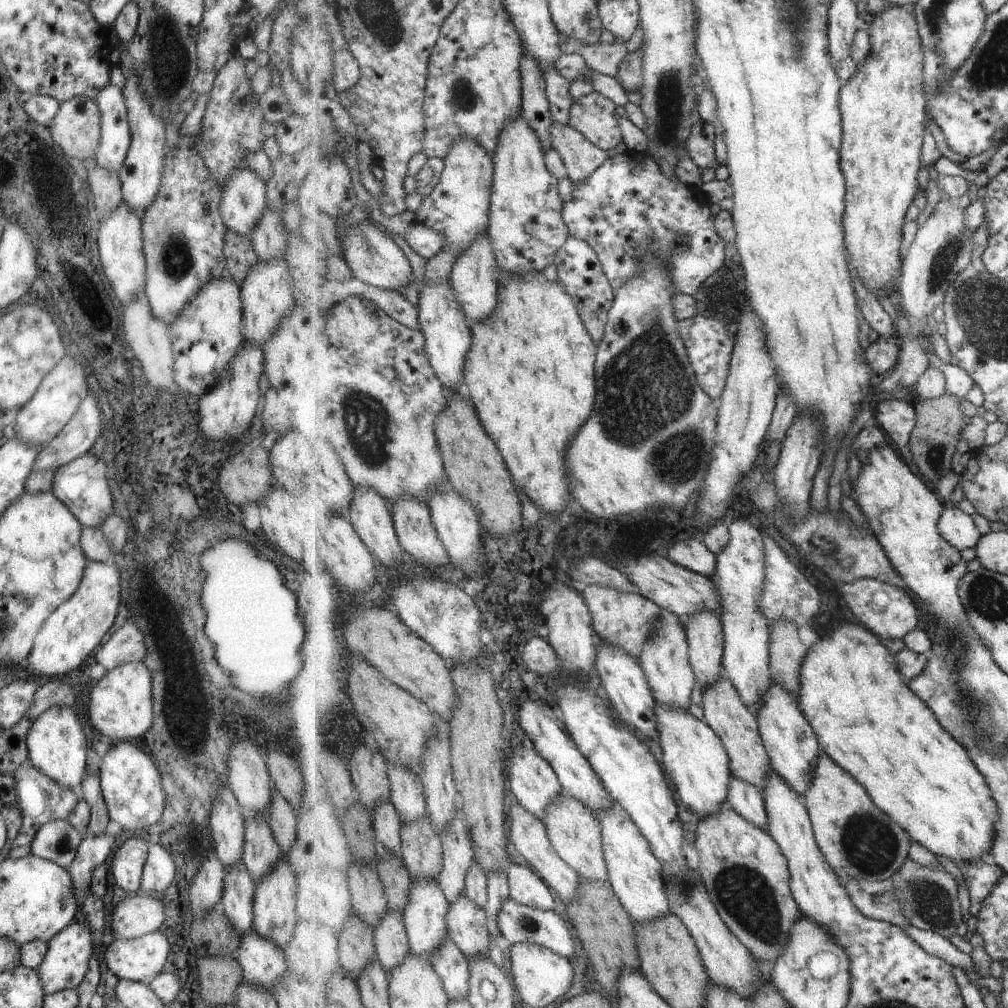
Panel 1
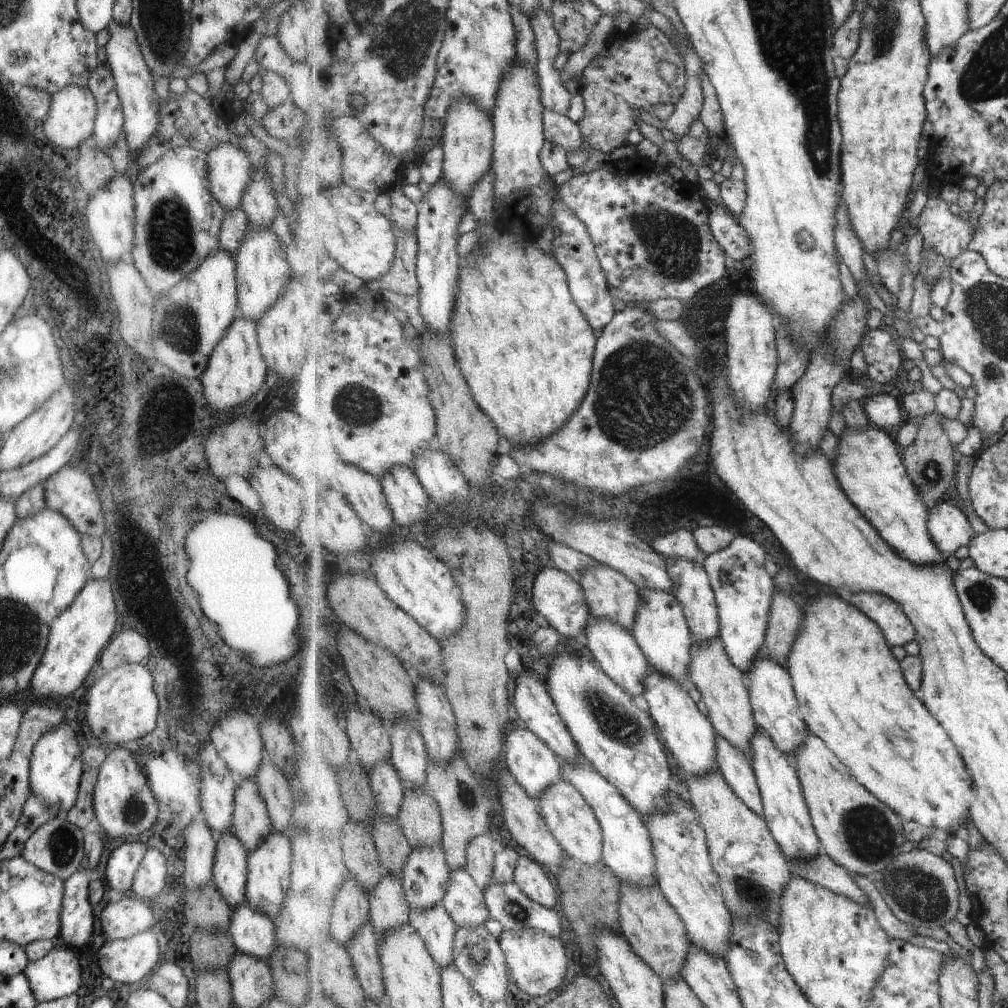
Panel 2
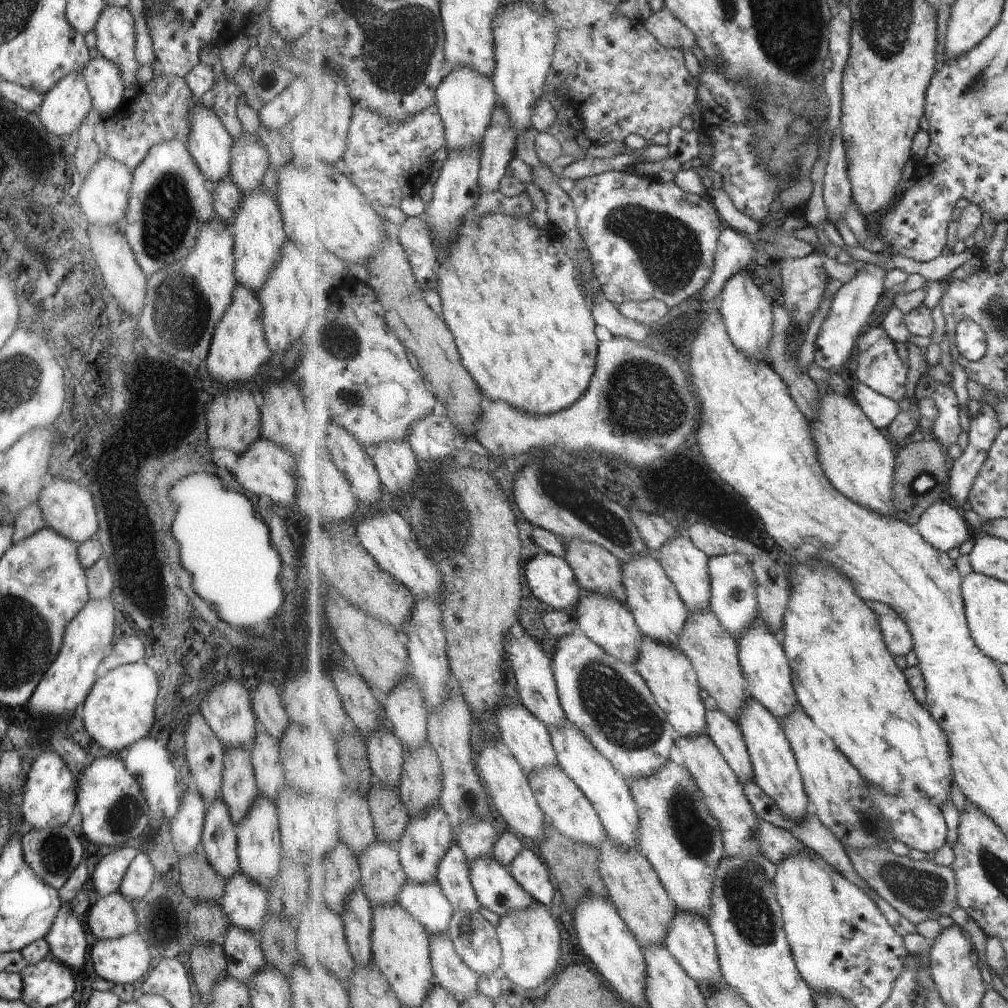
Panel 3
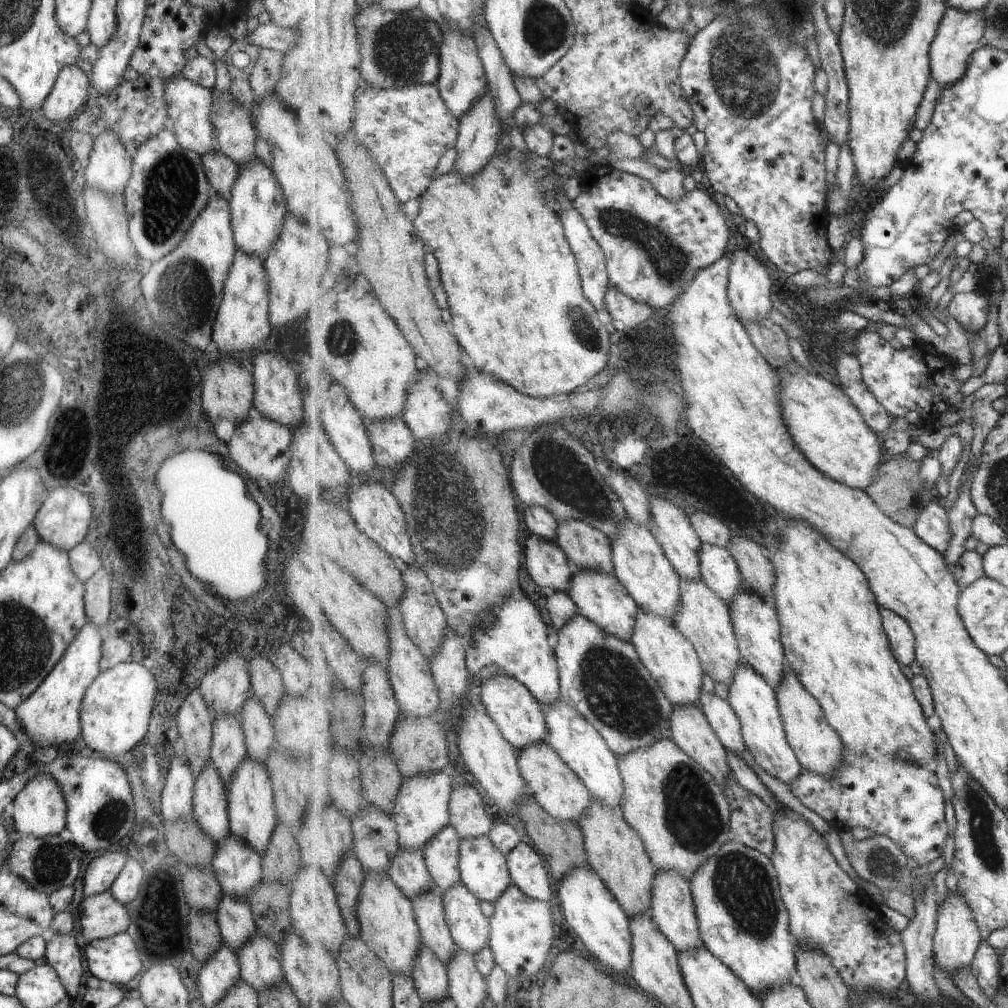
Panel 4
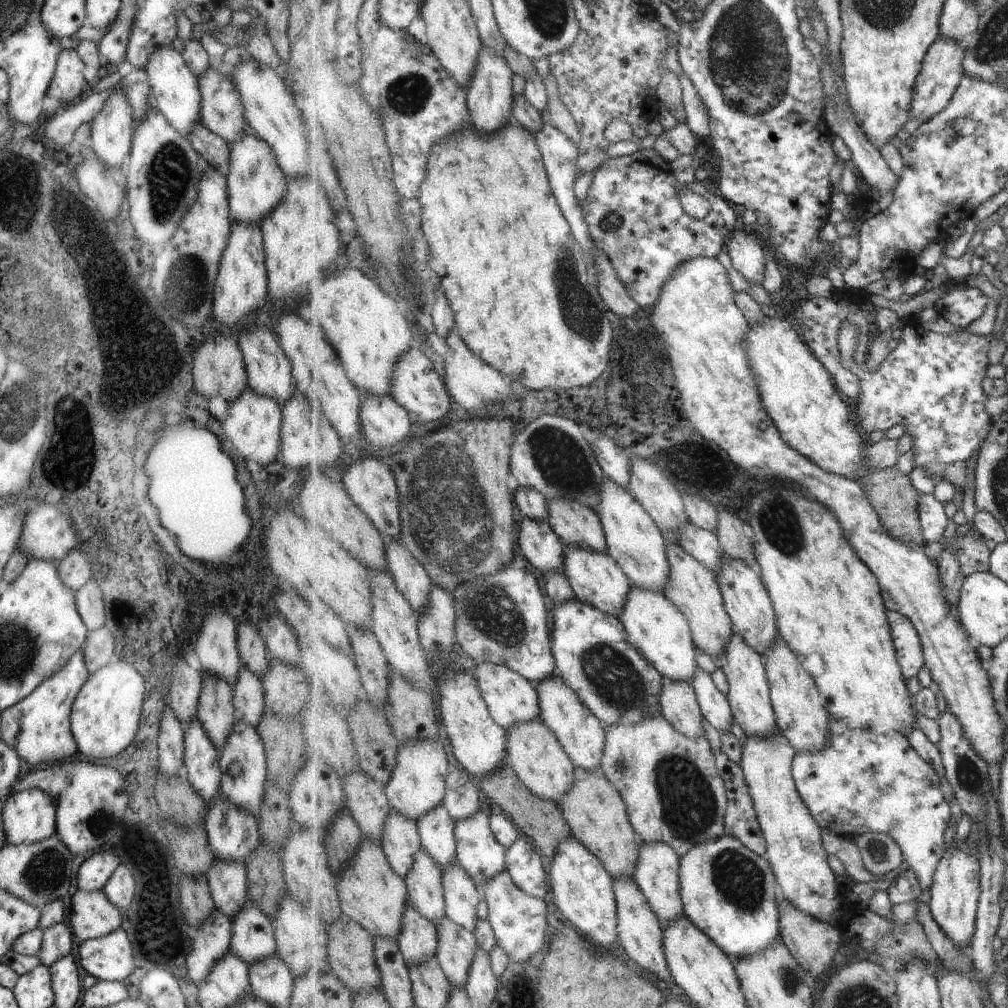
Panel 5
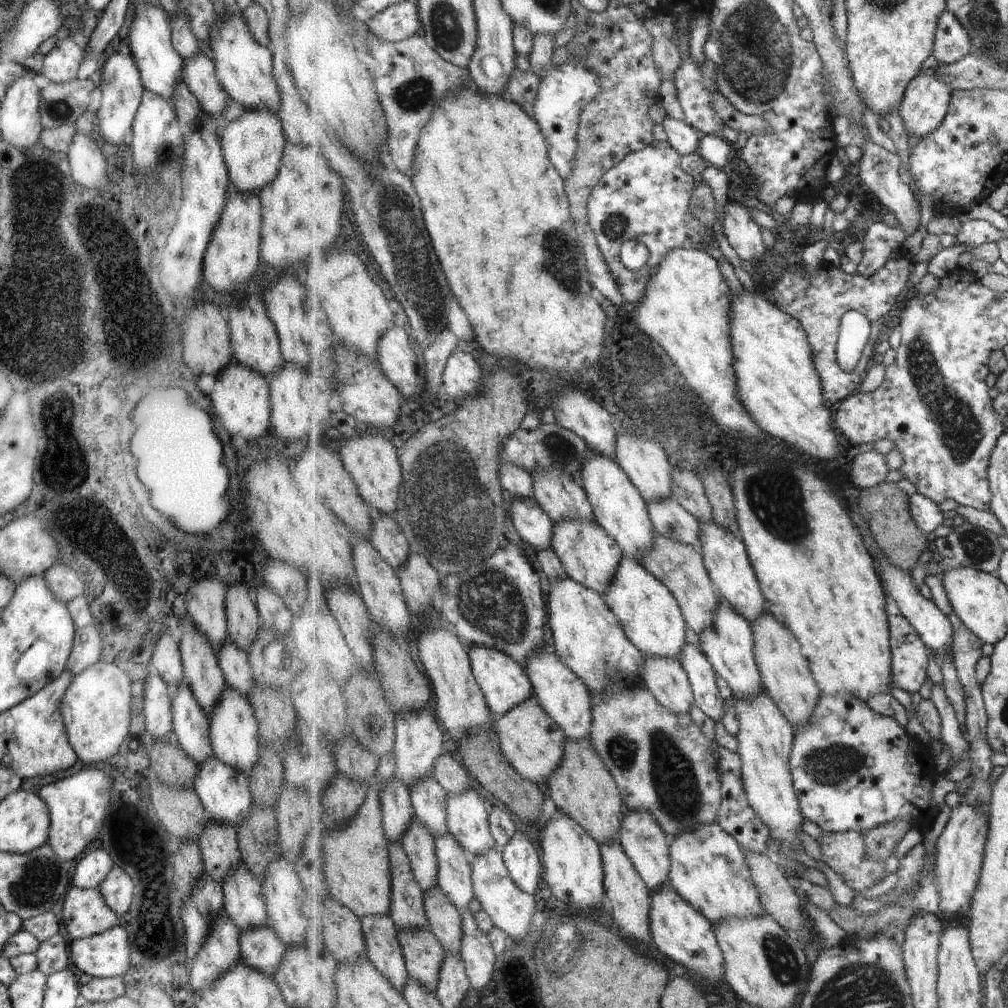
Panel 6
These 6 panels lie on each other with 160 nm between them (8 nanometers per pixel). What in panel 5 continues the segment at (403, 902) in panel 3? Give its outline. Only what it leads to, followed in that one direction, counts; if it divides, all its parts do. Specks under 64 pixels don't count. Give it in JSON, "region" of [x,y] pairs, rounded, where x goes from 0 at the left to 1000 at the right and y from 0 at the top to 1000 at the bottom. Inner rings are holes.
{"region":[[[388,805],[377,836],[390,863],[402,872],[413,847],[420,842],[414,816],[394,805]]]}

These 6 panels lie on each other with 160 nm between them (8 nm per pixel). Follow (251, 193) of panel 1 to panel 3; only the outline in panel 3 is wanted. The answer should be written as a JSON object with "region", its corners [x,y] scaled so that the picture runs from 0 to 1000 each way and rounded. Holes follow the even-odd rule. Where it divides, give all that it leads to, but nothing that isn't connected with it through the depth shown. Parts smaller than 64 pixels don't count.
{"region":[[[199,99],[191,102],[185,113],[185,120],[188,124],[186,137],[183,138],[186,149],[197,166],[199,173],[203,177],[203,181],[207,184],[209,181],[213,183],[223,174],[227,176],[227,154],[230,144],[231,135],[228,134],[223,126],[219,123],[215,112],[203,106]]]}

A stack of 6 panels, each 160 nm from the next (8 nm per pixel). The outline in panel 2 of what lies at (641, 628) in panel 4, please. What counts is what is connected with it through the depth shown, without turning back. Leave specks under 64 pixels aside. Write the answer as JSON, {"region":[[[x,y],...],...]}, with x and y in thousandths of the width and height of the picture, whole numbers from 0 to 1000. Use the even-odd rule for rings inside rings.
{"region":[[[645,661],[641,686],[638,690],[662,742],[668,748],[670,756],[674,758],[680,771],[714,764],[710,741],[710,721],[707,720],[703,710],[697,710],[693,706],[689,694],[684,690],[683,682]]]}

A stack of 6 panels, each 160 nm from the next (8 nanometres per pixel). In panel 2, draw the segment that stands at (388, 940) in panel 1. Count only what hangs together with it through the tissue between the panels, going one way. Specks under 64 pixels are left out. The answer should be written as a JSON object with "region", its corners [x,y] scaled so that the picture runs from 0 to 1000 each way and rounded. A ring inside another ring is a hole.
{"region":[[[382,865],[376,879],[365,887],[368,915],[374,927],[407,917],[407,899],[402,889],[400,874]]]}

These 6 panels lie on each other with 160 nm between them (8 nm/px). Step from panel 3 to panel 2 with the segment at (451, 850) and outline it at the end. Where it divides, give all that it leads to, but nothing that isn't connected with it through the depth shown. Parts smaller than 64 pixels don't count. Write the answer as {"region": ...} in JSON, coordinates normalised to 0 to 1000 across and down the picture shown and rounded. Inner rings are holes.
{"region":[[[463,862],[448,863],[445,883],[439,899],[455,920],[468,920],[480,917],[486,909],[480,885],[465,869]]]}

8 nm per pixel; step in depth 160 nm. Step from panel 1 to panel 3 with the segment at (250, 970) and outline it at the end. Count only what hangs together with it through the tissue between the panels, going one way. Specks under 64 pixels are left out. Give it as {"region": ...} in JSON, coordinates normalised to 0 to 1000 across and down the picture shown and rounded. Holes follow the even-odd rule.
{"region":[[[238,863],[222,877],[216,895],[225,908],[227,917],[256,928],[256,921],[263,909],[264,883],[253,874],[248,874]]]}

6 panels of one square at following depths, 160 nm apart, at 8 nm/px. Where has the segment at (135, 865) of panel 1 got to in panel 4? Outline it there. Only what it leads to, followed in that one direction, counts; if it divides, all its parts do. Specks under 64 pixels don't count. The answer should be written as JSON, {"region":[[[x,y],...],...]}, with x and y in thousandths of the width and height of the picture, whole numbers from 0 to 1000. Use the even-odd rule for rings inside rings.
{"region":[[[106,844],[92,851],[82,867],[80,889],[106,884],[127,850],[127,846]]]}

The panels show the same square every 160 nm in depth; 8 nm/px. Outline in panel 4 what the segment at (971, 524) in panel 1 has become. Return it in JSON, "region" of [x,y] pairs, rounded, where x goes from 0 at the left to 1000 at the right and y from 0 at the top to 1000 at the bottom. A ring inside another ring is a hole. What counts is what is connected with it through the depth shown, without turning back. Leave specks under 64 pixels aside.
{"region":[[[926,496],[917,504],[907,526],[919,539],[935,550],[941,544],[944,535],[942,512],[934,497]]]}

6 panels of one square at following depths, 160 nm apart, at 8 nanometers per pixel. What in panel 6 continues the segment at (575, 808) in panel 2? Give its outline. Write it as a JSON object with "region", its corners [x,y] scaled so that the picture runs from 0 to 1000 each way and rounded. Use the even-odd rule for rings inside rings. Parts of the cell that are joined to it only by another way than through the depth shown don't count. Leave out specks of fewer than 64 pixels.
{"region":[[[529,690],[524,695],[517,696],[500,711],[493,712],[491,725],[495,729],[497,742],[504,755],[517,770],[528,777],[541,778],[537,776],[543,776],[555,763],[560,752],[562,728],[551,713],[541,706],[533,691]]]}

